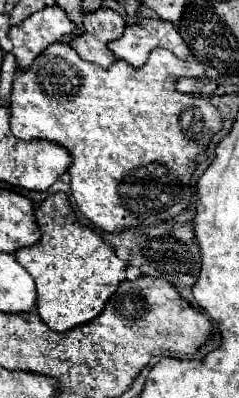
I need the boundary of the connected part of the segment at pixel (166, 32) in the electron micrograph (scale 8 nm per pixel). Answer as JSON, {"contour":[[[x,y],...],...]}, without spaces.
{"contour":[[[139,18],[135,24],[125,28],[121,38],[109,42],[107,46],[117,58],[129,62],[131,66],[143,66],[149,50],[155,46],[169,48],[181,60],[189,56],[189,48],[177,28],[161,18]]]}

